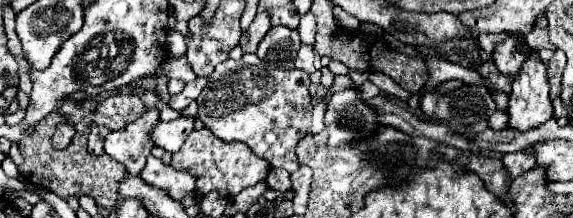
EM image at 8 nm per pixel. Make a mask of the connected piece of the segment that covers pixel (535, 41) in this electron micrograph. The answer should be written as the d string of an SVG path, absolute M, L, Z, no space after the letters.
M539 18L539 22L535 22L535 30L531 30L531 34L525 34L525 42L537 52L543 48L553 48L549 42L547 26L547 18Z

